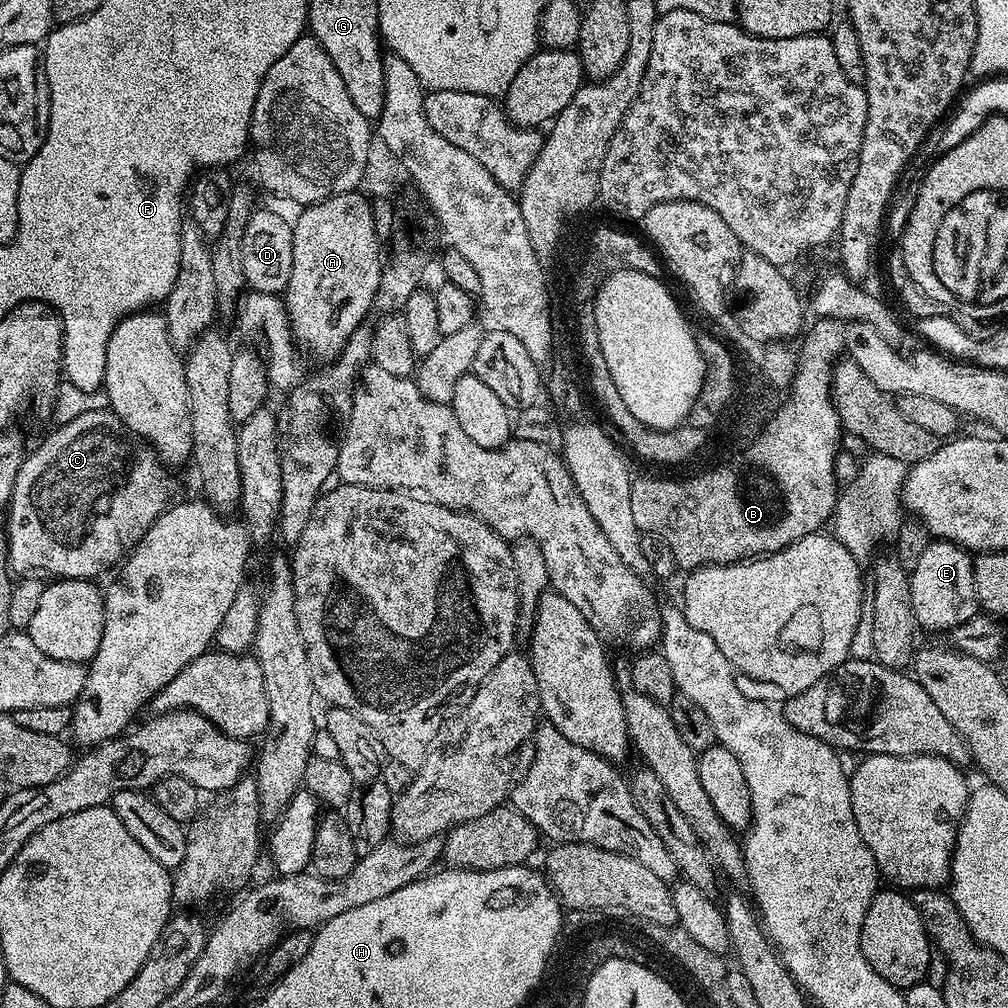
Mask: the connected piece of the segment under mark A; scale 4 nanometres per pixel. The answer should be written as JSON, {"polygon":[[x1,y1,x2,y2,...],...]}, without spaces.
{"polygon":[[360,190,343,192,328,200,320,200,317,204,307,205,301,211,304,213,292,224,292,269,282,299,295,343,301,349,309,348,316,356,339,356,349,334,349,329,344,328,344,316,364,318,374,308,382,267,382,241,374,234,372,200,362,193]]}

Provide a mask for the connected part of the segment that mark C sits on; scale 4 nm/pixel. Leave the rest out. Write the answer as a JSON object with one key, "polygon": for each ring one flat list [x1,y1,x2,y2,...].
{"polygon":[[108,408,102,410,90,410,86,414,78,414,70,422,53,427,53,432,37,446,36,449,29,451,25,455,22,466,18,470,18,478,14,482,12,500,6,509,8,515,8,567,13,573,32,574,37,568,40,572,49,572,52,578,61,580,92,580,100,578,107,568,115,569,127,557,128,553,136,547,136,543,150,530,150,526,157,518,170,506,172,496,172,480,168,477,169,469,163,460,157,456,152,445,141,440,139,436,133,435,128,431,124,423]]}

